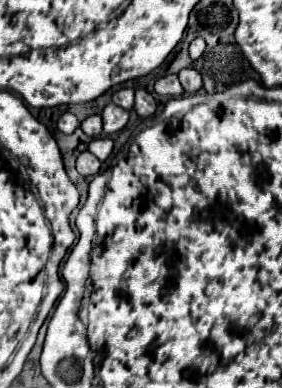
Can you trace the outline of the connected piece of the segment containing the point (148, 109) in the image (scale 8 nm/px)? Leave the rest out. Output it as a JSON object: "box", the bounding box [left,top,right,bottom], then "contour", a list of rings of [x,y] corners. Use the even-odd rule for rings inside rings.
{"box":[134,90,156,118],"contour":[[[136,90],[136,104],[134,104],[134,110],[140,118],[148,118],[156,112],[156,100],[152,98],[152,94],[148,94],[146,90]]]}

